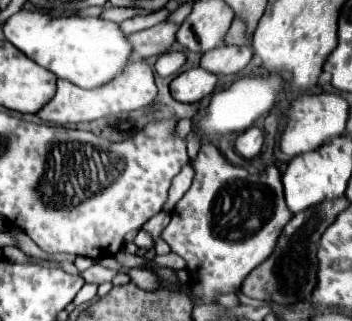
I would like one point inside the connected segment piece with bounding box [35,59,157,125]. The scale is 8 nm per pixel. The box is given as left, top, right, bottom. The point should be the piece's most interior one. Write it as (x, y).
(135, 87)

